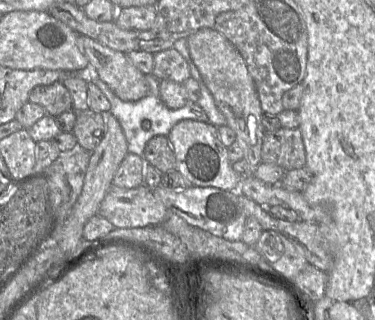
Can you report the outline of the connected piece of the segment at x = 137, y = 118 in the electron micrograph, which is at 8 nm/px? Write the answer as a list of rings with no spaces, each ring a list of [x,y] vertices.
[[[88,71],[87,80],[92,81],[110,102],[110,114],[112,114],[121,125],[127,141],[129,153],[143,156],[147,142],[155,136],[168,136],[172,127],[182,120],[196,120],[210,123],[204,110],[198,103],[188,102],[183,108],[172,110],[168,108],[160,98],[160,80],[152,74],[146,74],[145,79],[149,86],[149,94],[143,99],[135,102],[125,102],[118,98],[112,90],[95,73]]]

